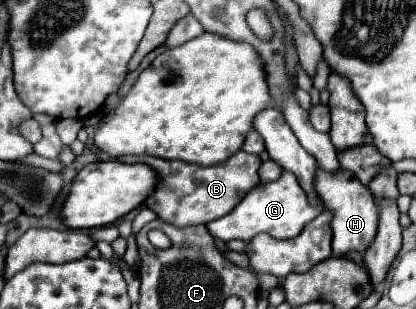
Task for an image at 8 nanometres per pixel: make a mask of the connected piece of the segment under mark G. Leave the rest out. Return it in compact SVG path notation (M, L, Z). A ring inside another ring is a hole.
M282 172L282 176L274 182L260 182L256 188L252 188L240 204L226 216L214 220L208 224L208 232L212 238L218 238L222 242L230 240L244 240L250 242L256 234L268 234L272 238L294 238L300 234L302 226L310 222L318 212L322 210L322 202L318 208L308 204L308 198L304 190L300 188L298 180L290 172Z

